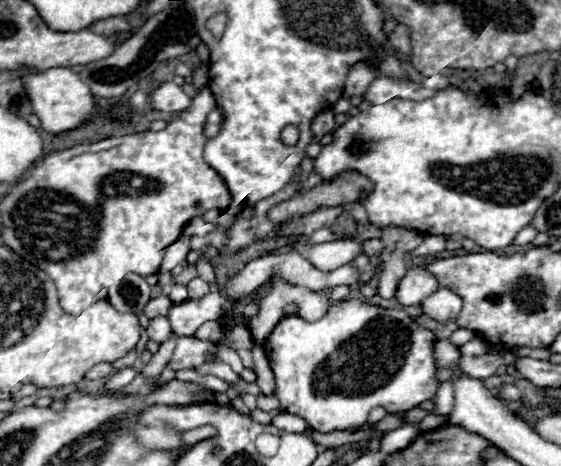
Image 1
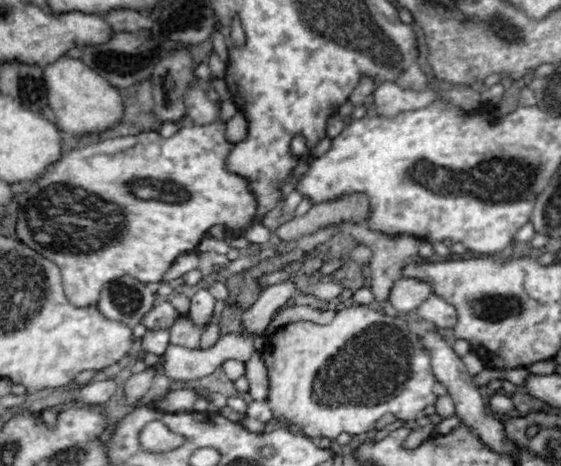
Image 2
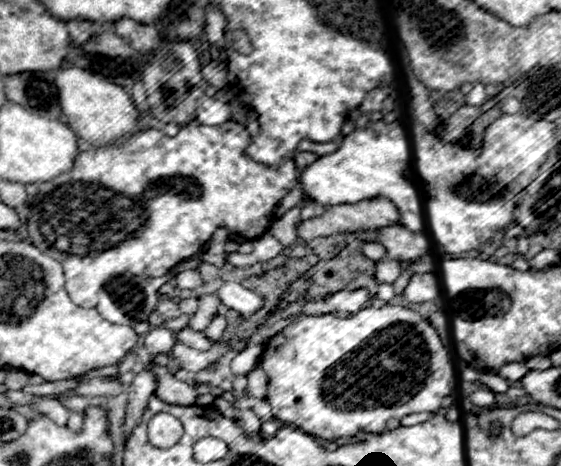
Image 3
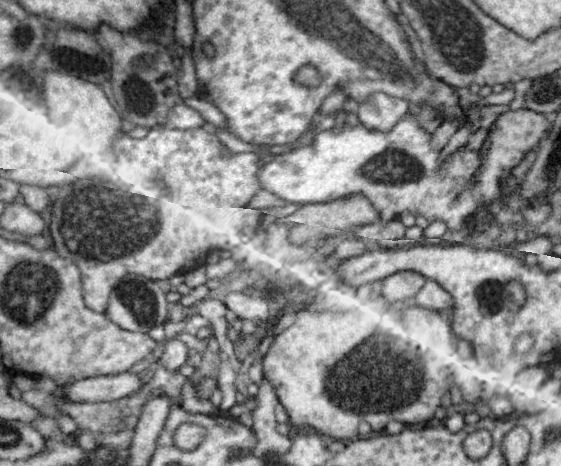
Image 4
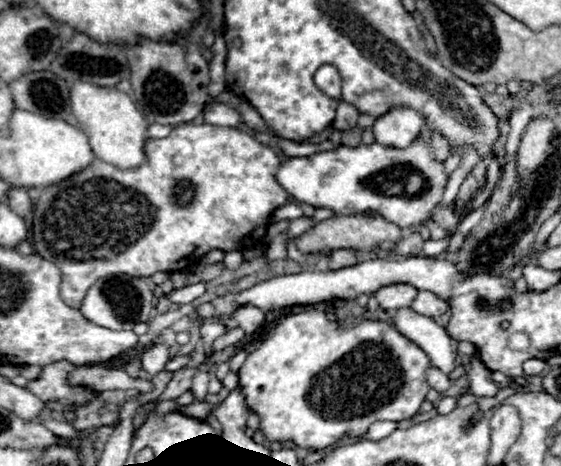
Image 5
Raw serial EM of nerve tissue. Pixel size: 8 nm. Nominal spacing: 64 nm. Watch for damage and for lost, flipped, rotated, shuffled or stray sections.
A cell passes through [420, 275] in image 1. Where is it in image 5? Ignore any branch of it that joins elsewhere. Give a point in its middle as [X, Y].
[394, 296]

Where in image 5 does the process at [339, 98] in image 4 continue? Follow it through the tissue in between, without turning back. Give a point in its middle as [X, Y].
[347, 118]

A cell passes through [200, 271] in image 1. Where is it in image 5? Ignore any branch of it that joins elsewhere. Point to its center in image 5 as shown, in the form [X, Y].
[251, 319]

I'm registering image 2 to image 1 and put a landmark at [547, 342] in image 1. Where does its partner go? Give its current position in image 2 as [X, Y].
[542, 355]

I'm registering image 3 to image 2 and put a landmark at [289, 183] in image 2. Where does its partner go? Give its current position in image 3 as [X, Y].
[299, 179]

